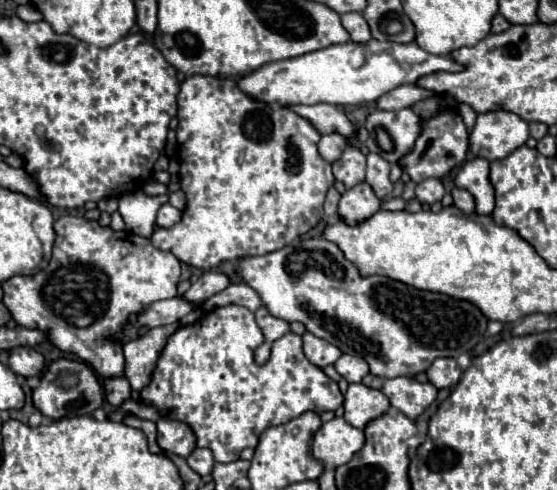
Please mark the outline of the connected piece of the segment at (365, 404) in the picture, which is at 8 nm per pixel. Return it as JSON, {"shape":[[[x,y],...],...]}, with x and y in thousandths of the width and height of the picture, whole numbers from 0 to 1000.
{"shape":[[[630,782],[619,806],[619,855],[641,871],[641,876],[655,876],[659,863],[666,863],[670,855],[684,851],[695,843],[698,835],[698,814],[666,790],[655,790],[652,782]]]}

